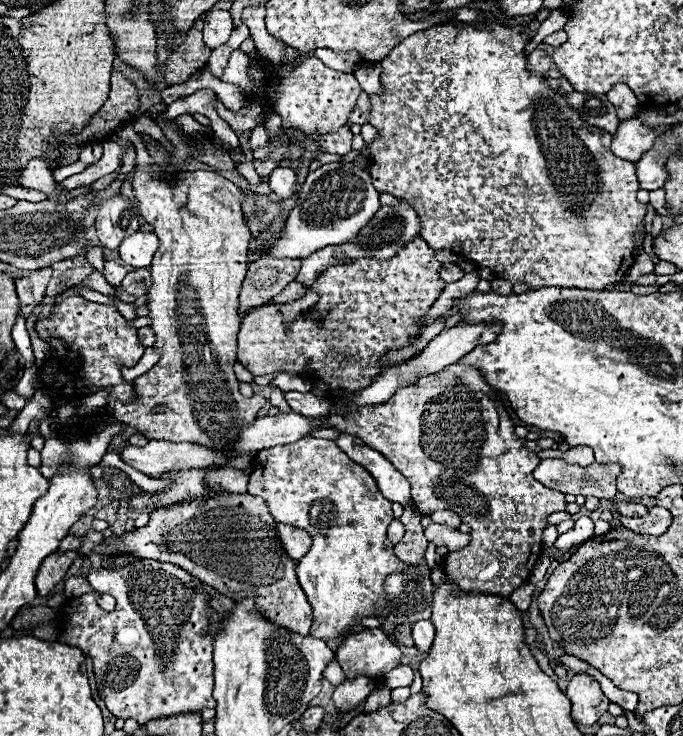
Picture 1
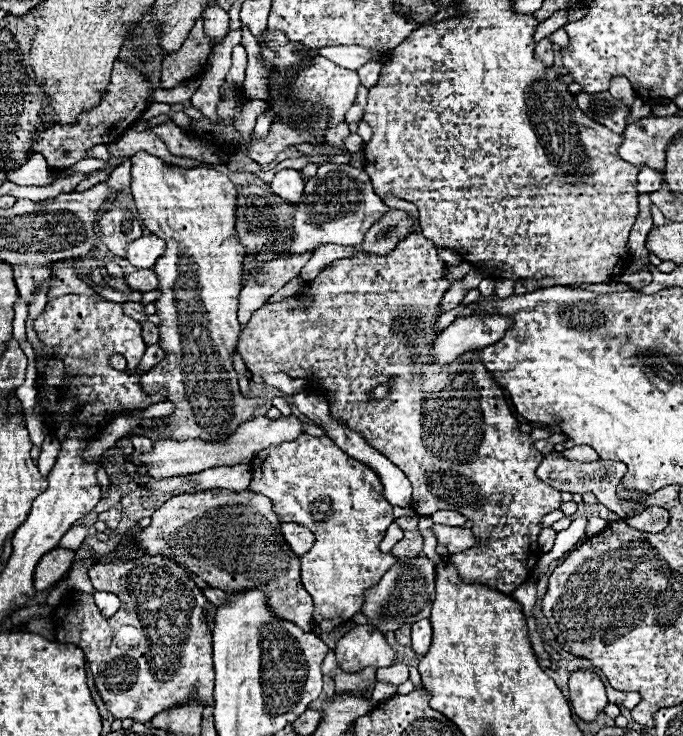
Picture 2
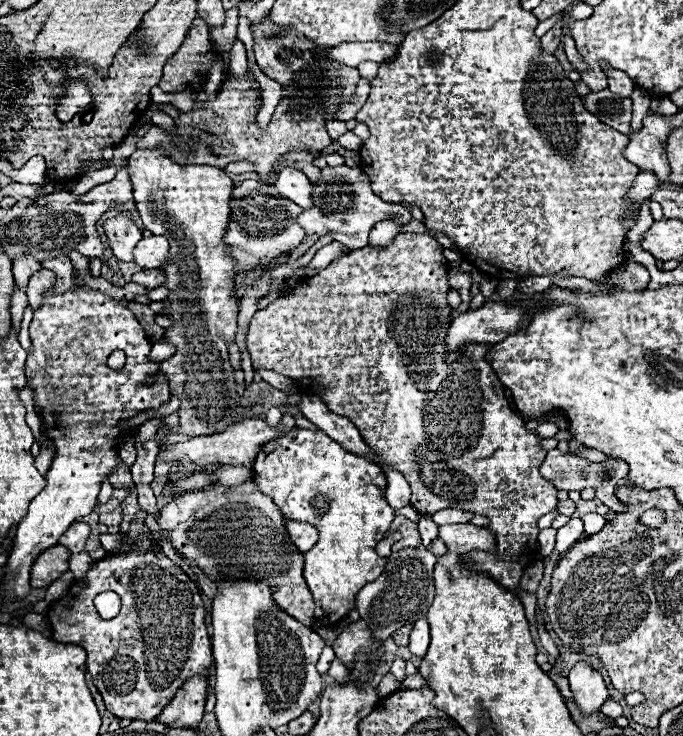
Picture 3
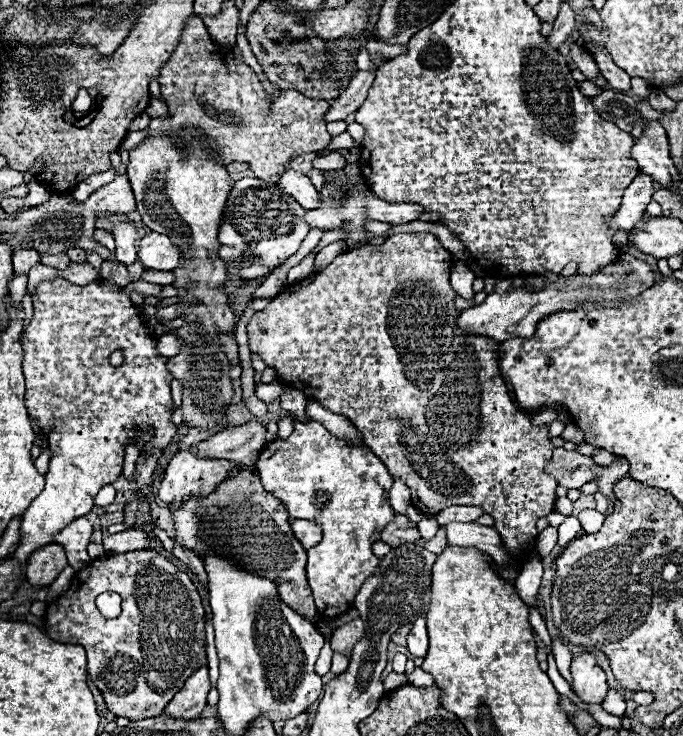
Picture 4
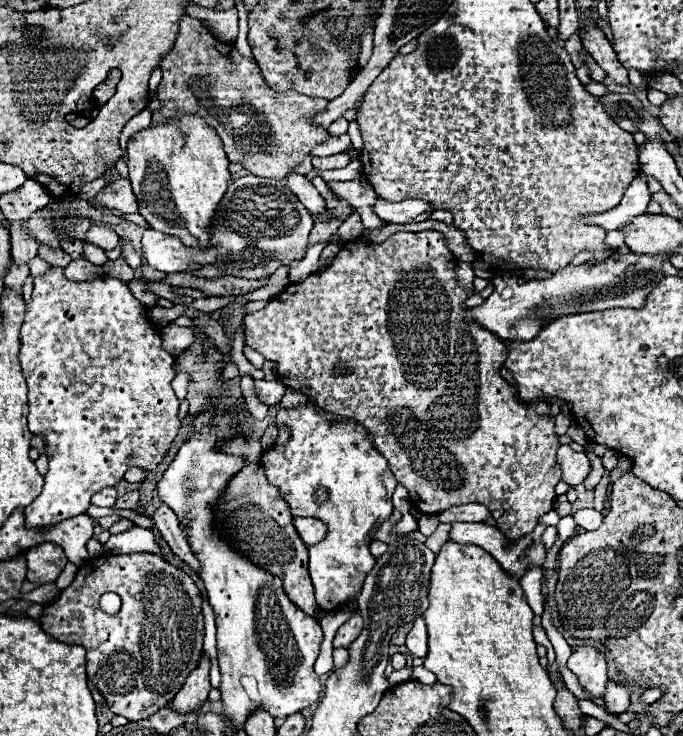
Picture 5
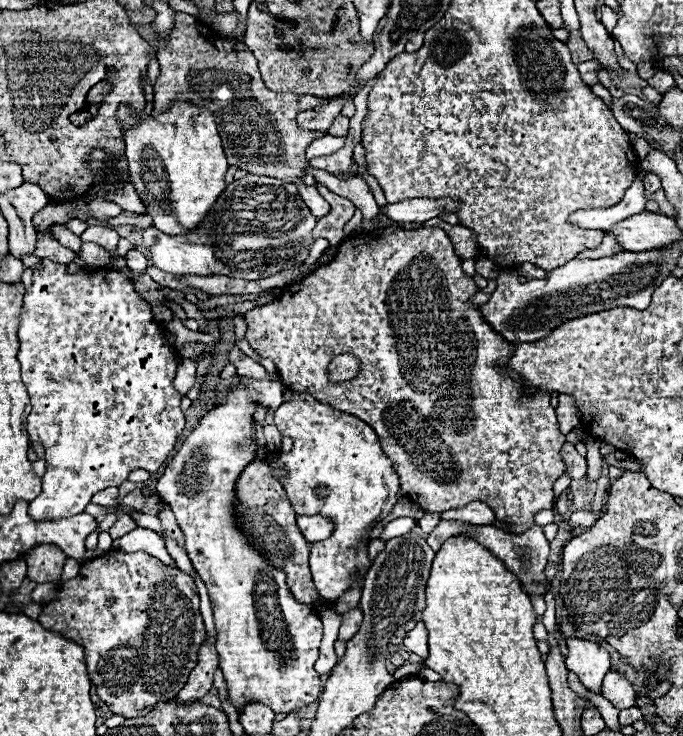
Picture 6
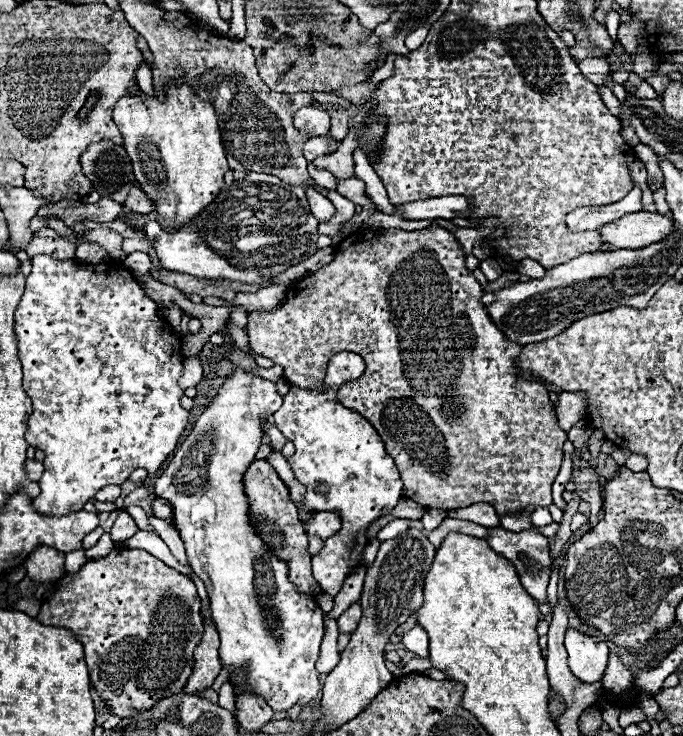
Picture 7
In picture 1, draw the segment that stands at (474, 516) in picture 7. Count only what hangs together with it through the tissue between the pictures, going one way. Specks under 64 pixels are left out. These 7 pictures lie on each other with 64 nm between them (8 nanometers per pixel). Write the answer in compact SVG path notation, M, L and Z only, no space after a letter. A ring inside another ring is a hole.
M436 510L430 514L430 518L436 524L444 524L444 526L452 526L452 528L458 528L462 524L462 518L450 510Z

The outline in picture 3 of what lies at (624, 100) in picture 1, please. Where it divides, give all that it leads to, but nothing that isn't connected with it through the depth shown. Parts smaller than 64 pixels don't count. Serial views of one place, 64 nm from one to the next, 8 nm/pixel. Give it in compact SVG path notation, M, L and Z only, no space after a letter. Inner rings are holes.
M602 64L602 70L608 76L608 88L612 92L618 92L620 96L630 96L632 94L634 82L630 80L630 76L626 76L626 72L620 72L620 70L612 68L610 64Z

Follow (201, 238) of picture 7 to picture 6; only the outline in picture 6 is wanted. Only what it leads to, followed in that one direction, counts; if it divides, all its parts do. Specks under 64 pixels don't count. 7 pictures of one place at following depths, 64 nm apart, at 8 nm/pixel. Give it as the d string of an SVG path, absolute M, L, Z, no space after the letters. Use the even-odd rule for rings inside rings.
M246 174L226 186L194 230L184 236L170 236L150 226L144 230L144 246L152 252L150 260L154 266L170 274L262 280L308 258L314 244L314 226L316 218L298 196L294 184L270 176Z

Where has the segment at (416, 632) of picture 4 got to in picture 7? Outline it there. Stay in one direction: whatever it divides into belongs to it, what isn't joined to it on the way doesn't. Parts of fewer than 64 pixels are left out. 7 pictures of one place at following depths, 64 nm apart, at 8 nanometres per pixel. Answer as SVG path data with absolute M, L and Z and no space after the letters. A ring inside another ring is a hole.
M414 626L412 630L408 630L402 636L402 644L406 646L406 650L414 652L416 656L422 656L422 658L428 656L428 634L424 632L422 626Z

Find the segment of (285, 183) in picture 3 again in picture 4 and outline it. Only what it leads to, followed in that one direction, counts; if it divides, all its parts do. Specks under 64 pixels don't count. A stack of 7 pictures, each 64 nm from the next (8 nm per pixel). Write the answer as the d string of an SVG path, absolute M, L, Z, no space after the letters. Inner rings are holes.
M286 170L282 176L280 176L280 182L278 186L288 192L290 196L294 196L294 200L298 200L306 210L312 210L312 208L320 208L320 196L318 196L318 190L312 186L310 178L296 172L296 170Z

